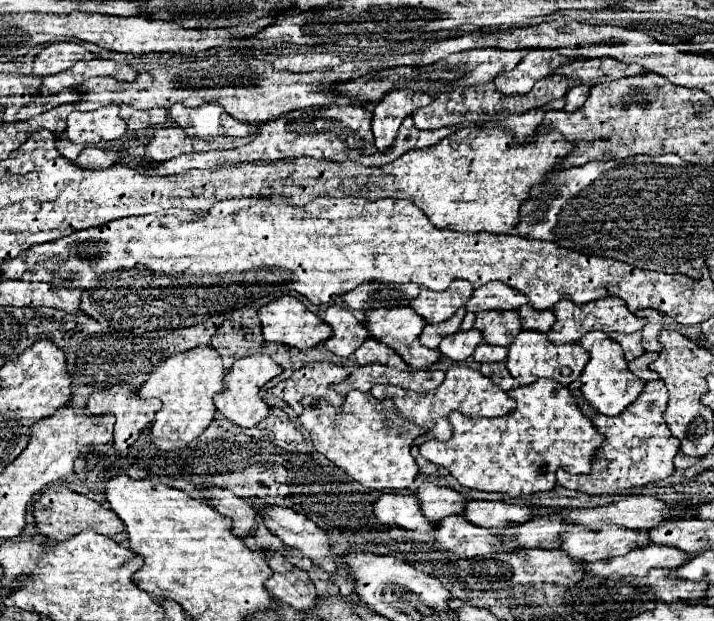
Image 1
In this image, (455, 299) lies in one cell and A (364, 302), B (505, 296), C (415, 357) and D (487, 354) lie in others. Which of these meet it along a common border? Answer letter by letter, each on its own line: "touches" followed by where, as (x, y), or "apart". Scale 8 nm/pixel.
A: touches (415, 297)
B: touches (470, 297)
C: touches (418, 314)
D: apart

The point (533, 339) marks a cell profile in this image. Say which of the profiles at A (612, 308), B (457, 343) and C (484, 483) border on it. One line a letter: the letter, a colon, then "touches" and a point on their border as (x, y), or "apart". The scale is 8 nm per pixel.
A: touches (558, 344)
B: apart
C: touches (542, 378)

